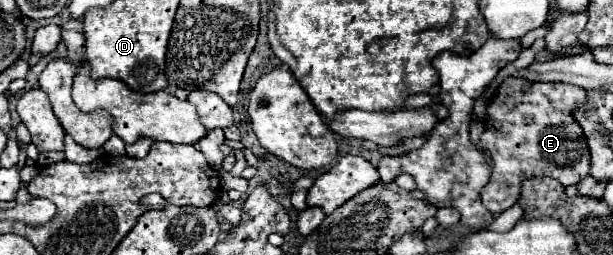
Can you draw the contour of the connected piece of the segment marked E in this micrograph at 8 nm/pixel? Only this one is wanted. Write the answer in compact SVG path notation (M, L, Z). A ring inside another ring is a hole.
M506 77L488 105L488 123L478 145L494 159L494 171L488 185L482 189L482 203L492 213L502 213L516 203L516 187L520 181L536 175L546 175L560 181L564 187L578 185L580 179L590 175L590 151L586 135L574 113L588 99L586 89L568 83L530 83L522 77Z

